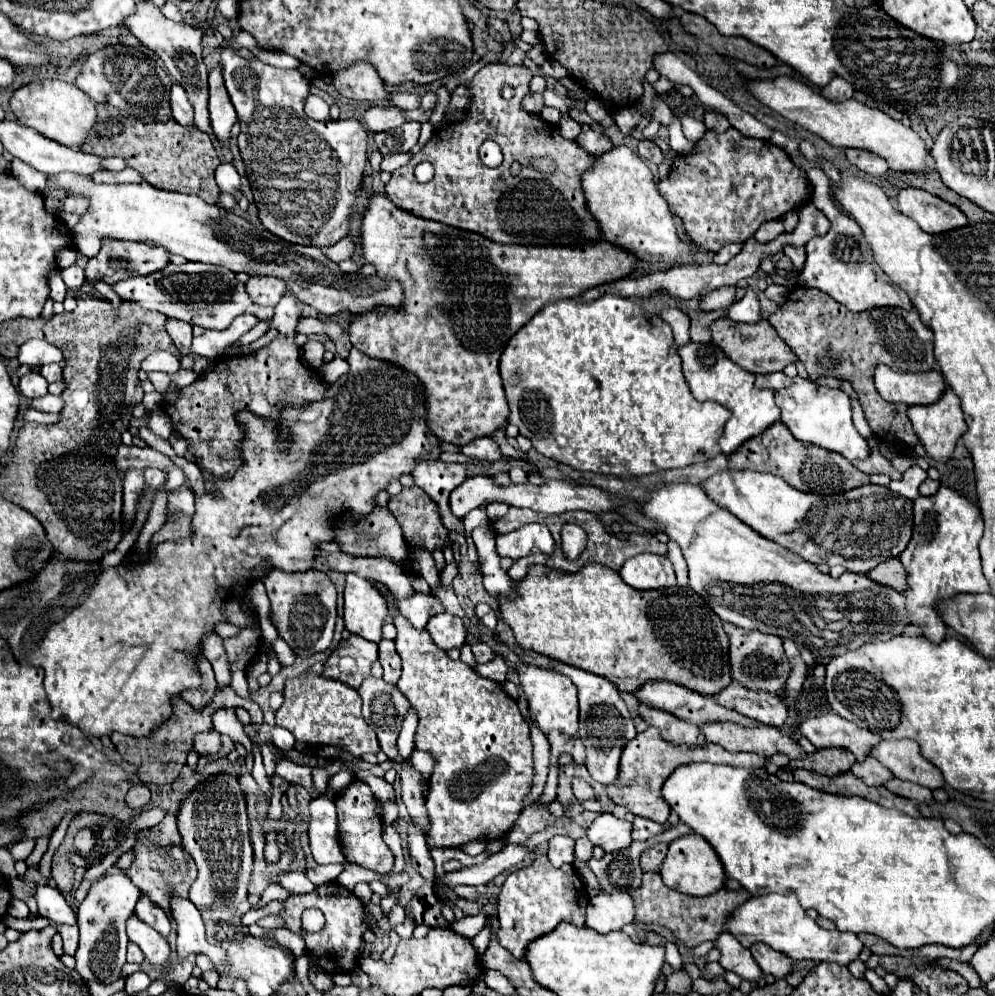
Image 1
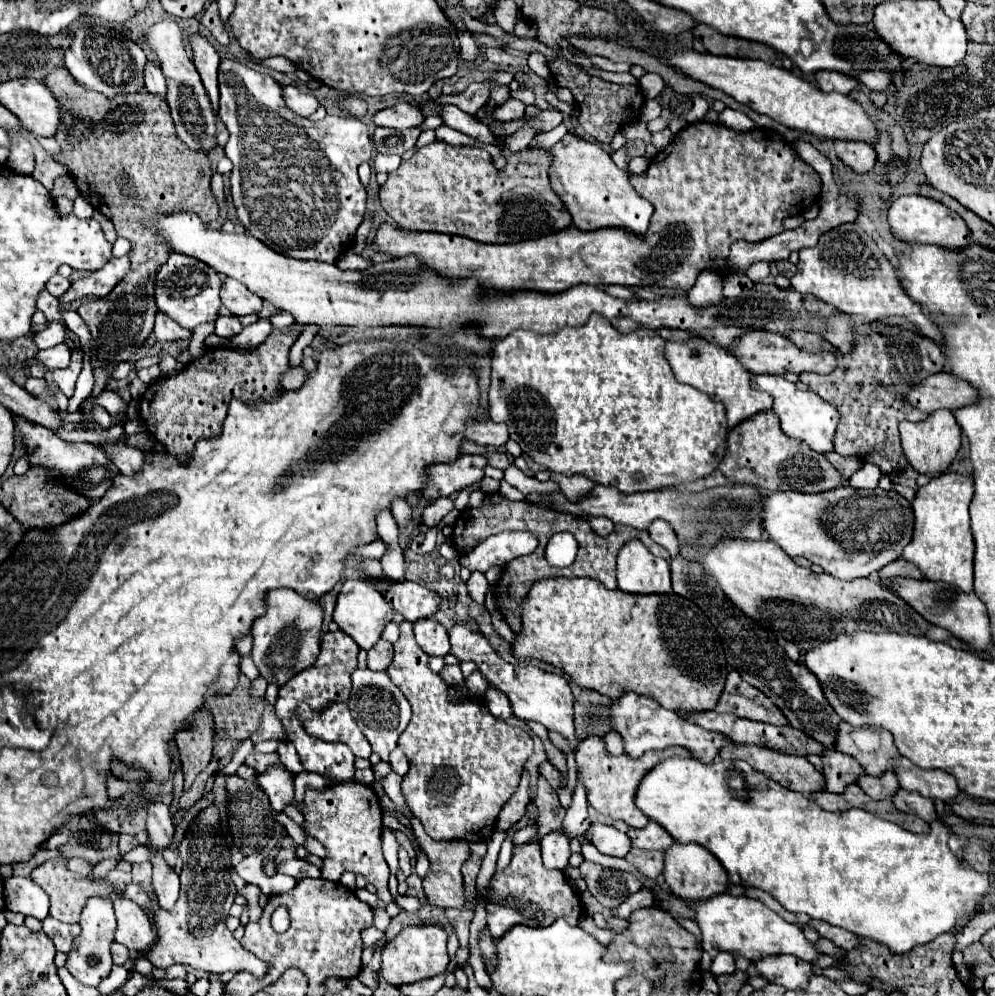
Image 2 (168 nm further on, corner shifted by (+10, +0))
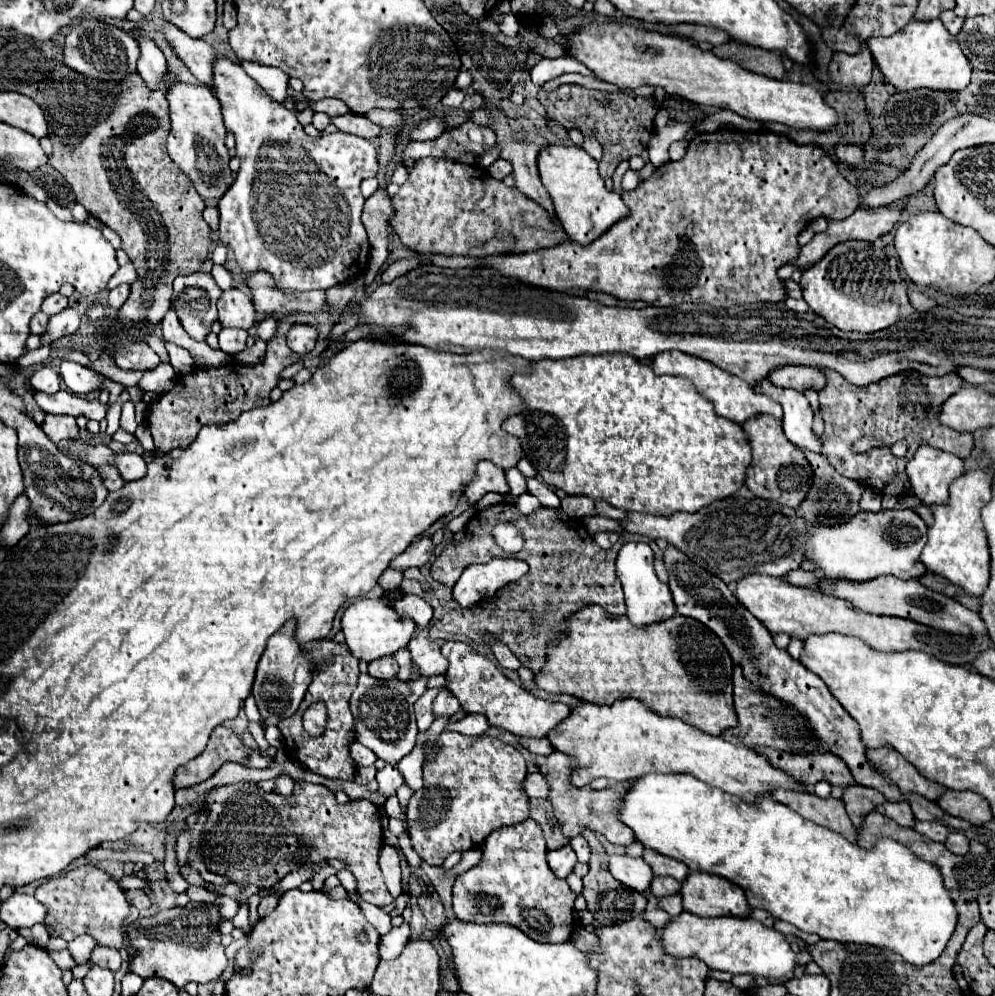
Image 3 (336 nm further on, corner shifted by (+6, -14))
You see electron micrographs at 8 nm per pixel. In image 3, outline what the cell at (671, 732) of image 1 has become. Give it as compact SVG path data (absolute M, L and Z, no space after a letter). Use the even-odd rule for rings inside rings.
M635 698L617 700L611 706L597 706L579 702L573 714L547 734L553 748L575 758L577 770L573 784L585 786L595 778L635 780L651 772L693 774L709 786L721 788L729 794L741 796L747 802L757 802L765 792L775 788L803 790L799 782L785 772L773 768L763 756L745 746L733 746L721 736L711 736L677 718L661 718Z

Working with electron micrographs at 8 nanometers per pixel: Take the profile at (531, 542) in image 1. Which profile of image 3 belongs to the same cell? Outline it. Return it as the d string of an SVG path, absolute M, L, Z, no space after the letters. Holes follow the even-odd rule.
M491 558L487 564L467 566L457 584L453 586L453 598L463 606L471 606L473 602L481 602L495 594L495 590L505 584L519 580L527 574L529 566L517 558Z

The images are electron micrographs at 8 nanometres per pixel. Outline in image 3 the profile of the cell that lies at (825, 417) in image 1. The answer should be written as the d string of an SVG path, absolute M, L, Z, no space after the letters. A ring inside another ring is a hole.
M763 380L761 384L761 394L773 398L783 406L783 432L787 440L801 450L821 452L823 436L817 436L813 432L813 410L807 398L797 390L777 388L769 380Z

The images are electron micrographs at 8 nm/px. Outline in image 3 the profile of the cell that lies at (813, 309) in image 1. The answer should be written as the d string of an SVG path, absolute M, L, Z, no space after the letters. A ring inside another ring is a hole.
M821 368L821 372L827 376L827 386L819 390L821 414L825 420L823 454L827 456L829 464L845 478L857 480L859 484L879 494L903 496L911 490L909 478L905 474L905 464L911 460L919 444L927 442L935 448L955 452L961 458L969 456L973 448L973 436L961 434L959 440L959 432L945 426L943 438L943 426L937 420L939 404L943 404L943 400L947 400L951 394L955 394L963 384L963 380L955 372L945 376L927 376L917 370L905 370L887 376L881 382L871 382L867 386L855 386L835 370ZM861 438L879 438L883 446L873 448L869 452L855 452L853 444ZM901 440L907 442L907 454L903 458L897 458L893 456L891 446Z

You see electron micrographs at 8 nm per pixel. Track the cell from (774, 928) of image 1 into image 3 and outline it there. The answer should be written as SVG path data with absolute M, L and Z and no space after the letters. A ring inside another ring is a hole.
M681 912L665 928L659 930L659 938L671 956L675 958L697 956L711 970L765 976L765 978L791 978L797 966L797 952L791 948L787 938L779 930L767 928L765 924L761 924L751 916L701 918L691 912Z

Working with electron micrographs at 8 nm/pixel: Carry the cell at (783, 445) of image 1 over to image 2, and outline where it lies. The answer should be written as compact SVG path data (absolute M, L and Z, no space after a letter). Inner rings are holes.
M759 412L751 420L743 420L733 430L729 430L727 454L719 470L735 484L755 484L761 490L769 492L827 492L841 486L841 474L833 464L819 452L813 452L805 442L789 438L779 428L779 418L775 412Z

